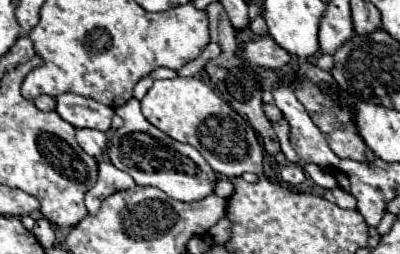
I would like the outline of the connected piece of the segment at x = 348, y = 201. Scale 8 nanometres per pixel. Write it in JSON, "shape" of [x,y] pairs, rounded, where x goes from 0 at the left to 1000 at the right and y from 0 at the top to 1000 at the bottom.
{"shape":[[[838,740],[838,748],[818,748],[818,756],[808,756],[808,780],[838,795],[838,803],[853,811],[853,819],[873,819],[873,827],[888,827],[888,819],[893,819],[893,787],[883,780],[883,764],[873,764],[873,756],[853,748],[853,740]]]}

